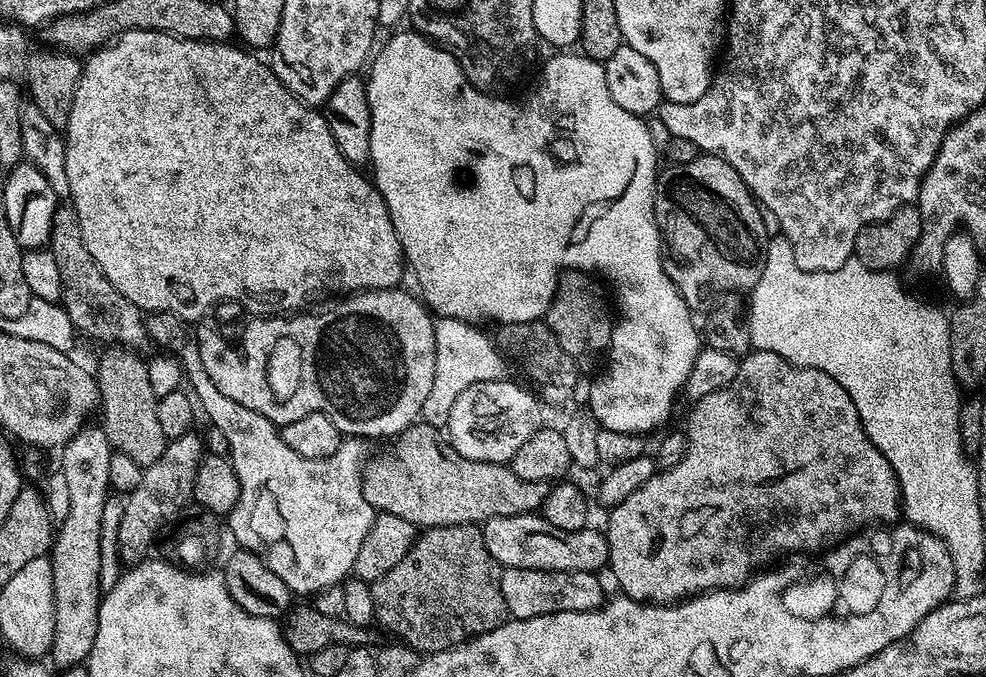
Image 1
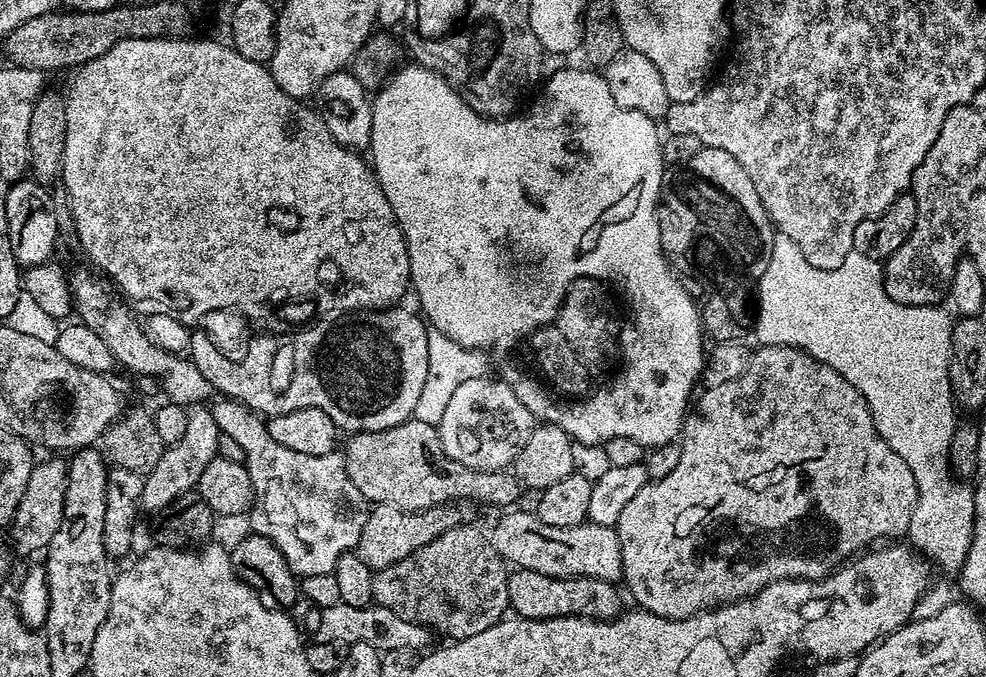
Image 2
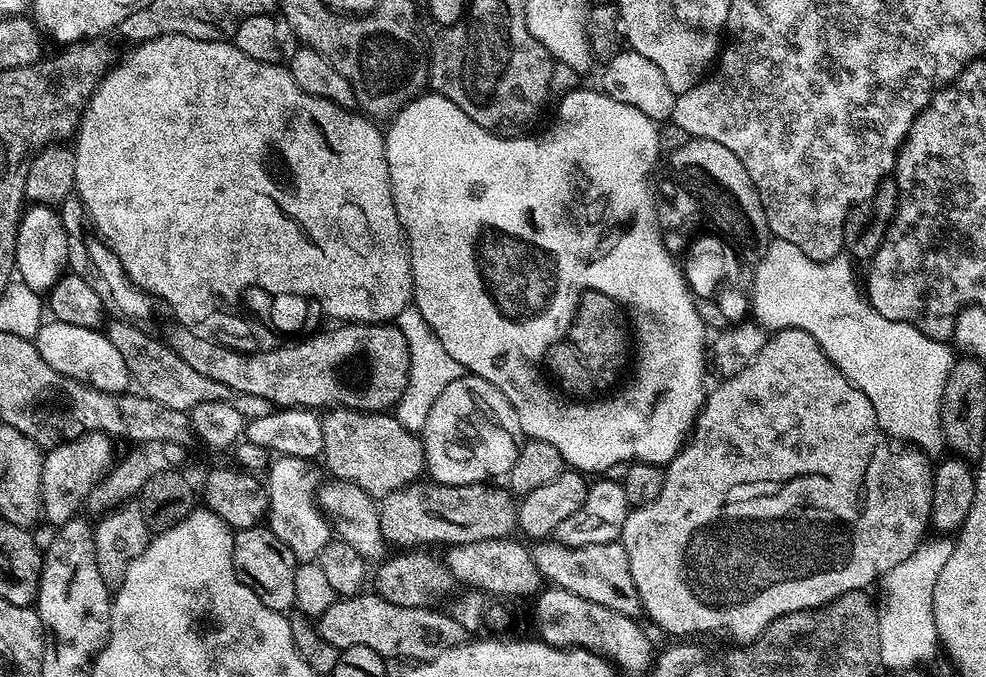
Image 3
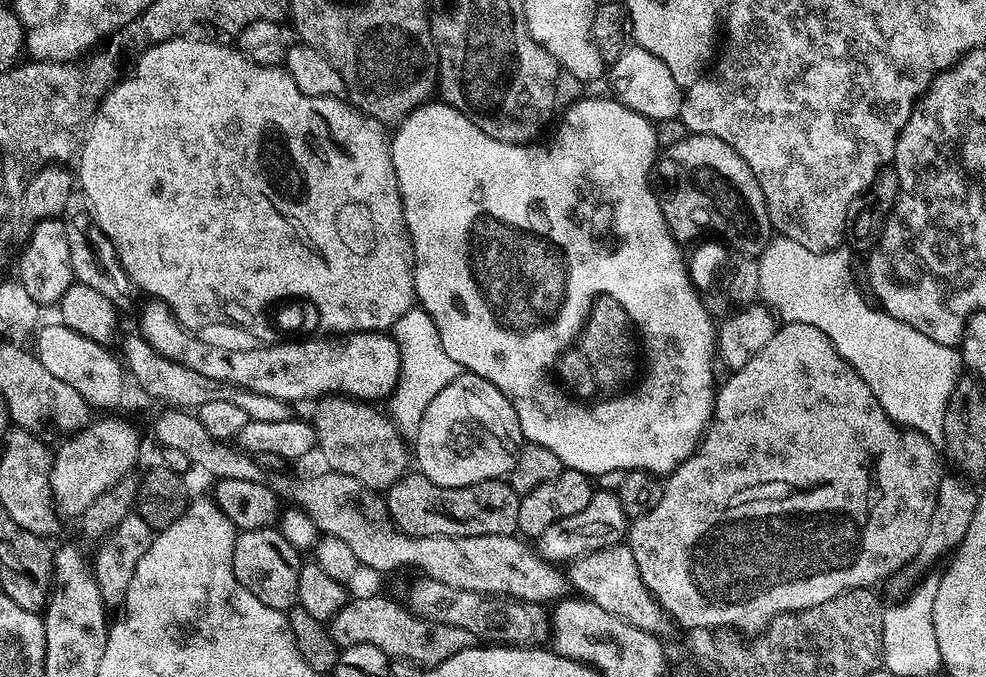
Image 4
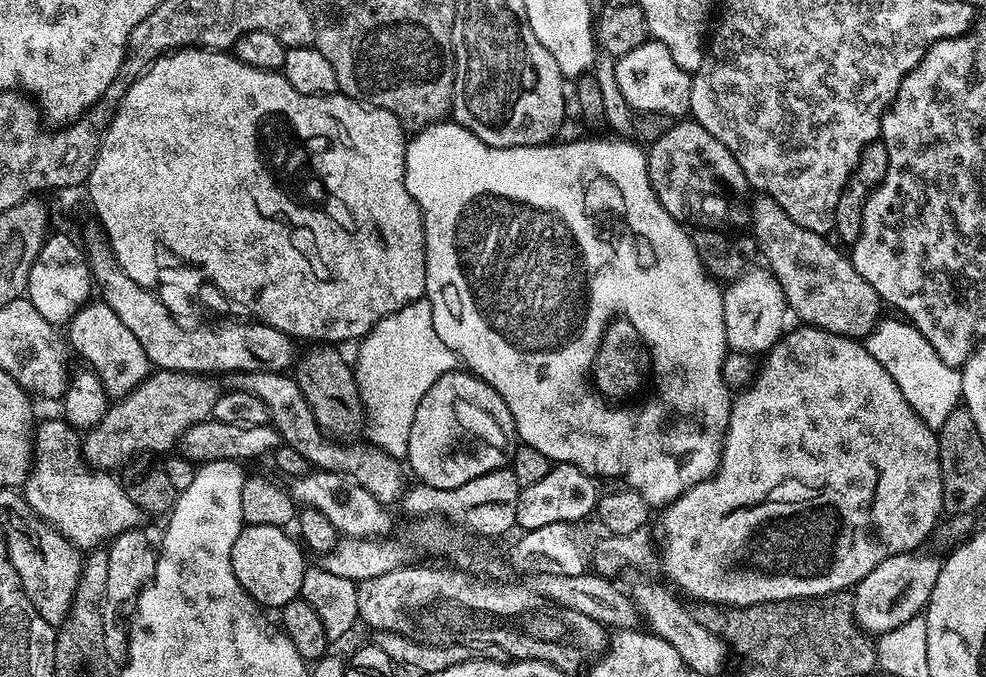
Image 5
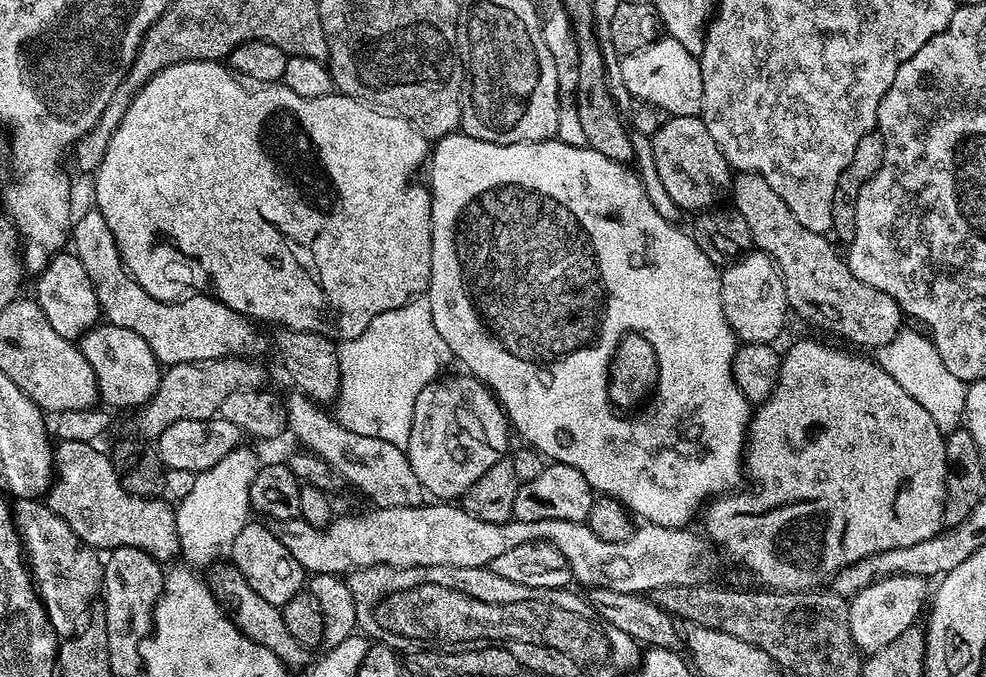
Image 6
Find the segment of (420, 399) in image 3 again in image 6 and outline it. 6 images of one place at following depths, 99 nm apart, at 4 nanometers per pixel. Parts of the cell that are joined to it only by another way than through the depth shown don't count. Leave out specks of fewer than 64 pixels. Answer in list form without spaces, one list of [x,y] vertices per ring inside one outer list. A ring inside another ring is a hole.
[[[417,298],[398,310],[386,310],[386,314],[378,314],[369,322],[366,330],[362,330],[362,334],[358,334],[358,338],[343,341],[339,345],[338,351],[340,353],[340,392],[334,401],[334,409],[336,408],[334,419],[341,427],[350,430],[354,434],[366,438],[382,438],[382,442],[391,442],[394,446],[407,449],[410,442],[410,426],[414,422],[414,402],[418,402],[418,394],[422,394],[422,390],[426,385],[431,384],[433,380],[441,375],[440,363],[446,358],[449,359],[450,356],[442,334],[438,334],[438,330],[434,326],[434,314],[430,310],[430,302],[426,298]]]

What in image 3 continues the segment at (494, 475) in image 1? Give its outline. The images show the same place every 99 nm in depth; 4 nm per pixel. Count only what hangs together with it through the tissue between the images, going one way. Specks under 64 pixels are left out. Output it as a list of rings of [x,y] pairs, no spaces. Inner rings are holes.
[[[334,408],[322,416],[324,451],[322,460],[344,484],[361,488],[373,498],[383,498],[407,488],[425,475],[424,441],[402,426],[392,414],[365,414],[350,408]]]

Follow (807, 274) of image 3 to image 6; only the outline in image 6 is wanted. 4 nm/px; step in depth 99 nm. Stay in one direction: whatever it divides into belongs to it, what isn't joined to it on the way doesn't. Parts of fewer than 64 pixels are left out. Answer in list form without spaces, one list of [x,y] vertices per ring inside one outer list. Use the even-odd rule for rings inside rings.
[[[901,330],[894,339],[878,349],[874,359],[891,374],[894,382],[898,382],[898,386],[902,386],[902,390],[906,390],[906,394],[910,394],[910,398],[917,400],[929,412],[930,418],[934,418],[934,426],[938,426],[940,432],[947,434],[955,428],[961,427],[962,421],[965,419],[967,387],[965,381],[954,378],[954,374],[950,374],[950,370],[946,370],[946,362],[942,362],[935,344],[923,331],[920,332]]]

